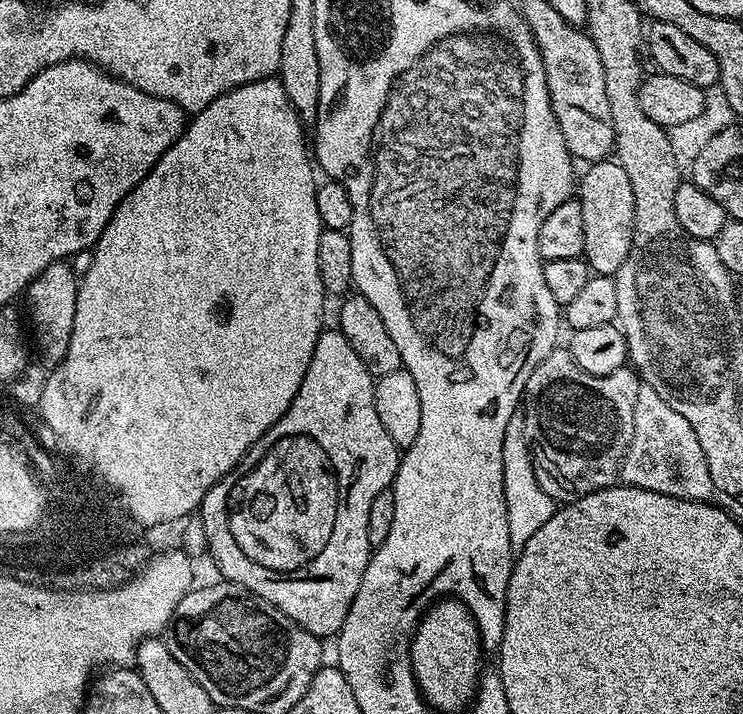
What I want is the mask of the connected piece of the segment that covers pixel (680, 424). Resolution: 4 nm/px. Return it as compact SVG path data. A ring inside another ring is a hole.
M641 383L638 390L634 405L634 434L620 463L620 480L632 488L654 490L683 500L708 502L713 499L710 466L706 466L706 454L702 454L694 426L690 426L678 410L666 406L658 390L646 383Z

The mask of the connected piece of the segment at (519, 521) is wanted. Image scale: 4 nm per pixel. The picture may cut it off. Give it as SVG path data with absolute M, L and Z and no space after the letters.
M518 410L506 426L506 438L502 442L502 486L506 494L506 522L510 526L510 546L513 553L519 554L530 542L537 530L542 530L546 522L556 513L558 504L552 499L536 477L536 468L532 465L532 452L528 449L528 440L524 437L524 413Z

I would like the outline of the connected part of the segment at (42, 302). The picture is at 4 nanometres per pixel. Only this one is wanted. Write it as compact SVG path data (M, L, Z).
M57 262L46 266L46 270L38 274L38 278L28 283L26 316L34 333L35 347L36 344L40 347L39 359L49 370L57 368L62 358L66 358L66 350L70 350L70 334L74 334L74 310L78 306L79 289L78 278L72 273L72 265L68 262Z

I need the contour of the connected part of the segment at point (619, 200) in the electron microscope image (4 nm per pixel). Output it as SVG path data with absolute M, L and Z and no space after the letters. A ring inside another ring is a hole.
M615 159L597 160L589 163L588 168L578 180L578 199L582 206L582 226L586 233L586 246L583 259L597 276L615 276L616 271L626 262L634 238L634 190L630 190L630 178L626 170Z

